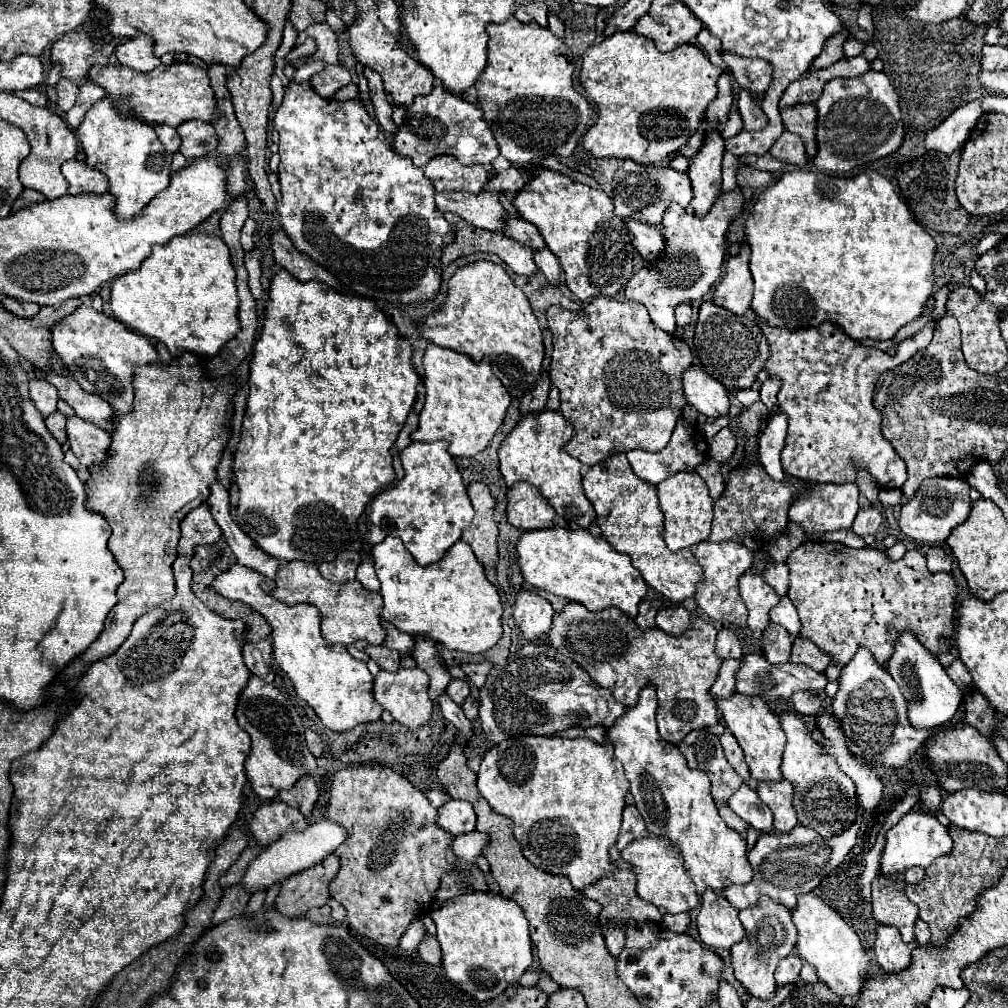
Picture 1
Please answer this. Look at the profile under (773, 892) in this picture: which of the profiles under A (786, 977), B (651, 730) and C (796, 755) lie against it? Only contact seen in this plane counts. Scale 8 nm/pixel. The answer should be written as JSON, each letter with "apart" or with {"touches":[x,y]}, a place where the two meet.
{"A":"apart","B":{"touches":[751,876]},"C":{"touches":[832,835]}}

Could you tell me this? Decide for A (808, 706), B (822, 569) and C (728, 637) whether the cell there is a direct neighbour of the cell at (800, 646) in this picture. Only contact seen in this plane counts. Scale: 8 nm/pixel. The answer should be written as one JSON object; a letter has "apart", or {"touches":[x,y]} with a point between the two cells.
{"A":"apart","B":{"touches":[817,647]},"C":"apart"}

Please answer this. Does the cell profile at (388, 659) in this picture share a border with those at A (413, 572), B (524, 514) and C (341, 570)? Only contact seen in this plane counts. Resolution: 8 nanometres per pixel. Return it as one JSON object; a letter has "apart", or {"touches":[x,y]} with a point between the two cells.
{"A":"apart","B":"apart","C":"apart"}

